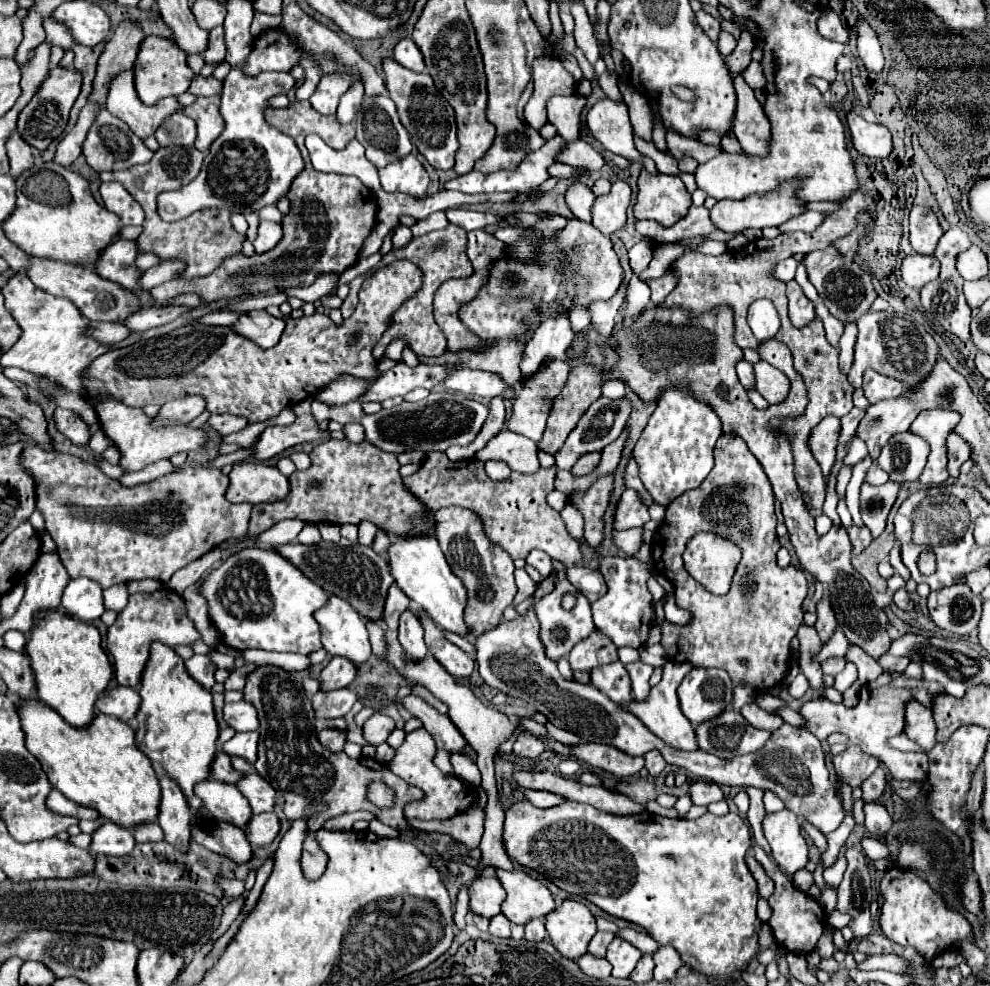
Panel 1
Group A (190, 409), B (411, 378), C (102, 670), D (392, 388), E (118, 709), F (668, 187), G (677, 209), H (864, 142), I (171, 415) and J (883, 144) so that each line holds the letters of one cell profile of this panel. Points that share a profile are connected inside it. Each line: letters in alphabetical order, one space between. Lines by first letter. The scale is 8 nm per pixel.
A I
B D
C
E
F G
H J

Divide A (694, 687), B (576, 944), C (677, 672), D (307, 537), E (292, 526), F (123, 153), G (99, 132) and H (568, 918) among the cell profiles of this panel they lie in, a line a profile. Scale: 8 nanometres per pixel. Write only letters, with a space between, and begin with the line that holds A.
A
B H
C
D
E
F G

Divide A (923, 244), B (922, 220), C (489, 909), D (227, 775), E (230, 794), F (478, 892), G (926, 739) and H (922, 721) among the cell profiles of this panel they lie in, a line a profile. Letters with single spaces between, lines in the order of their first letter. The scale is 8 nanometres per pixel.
A B
C F
D
E
G H

